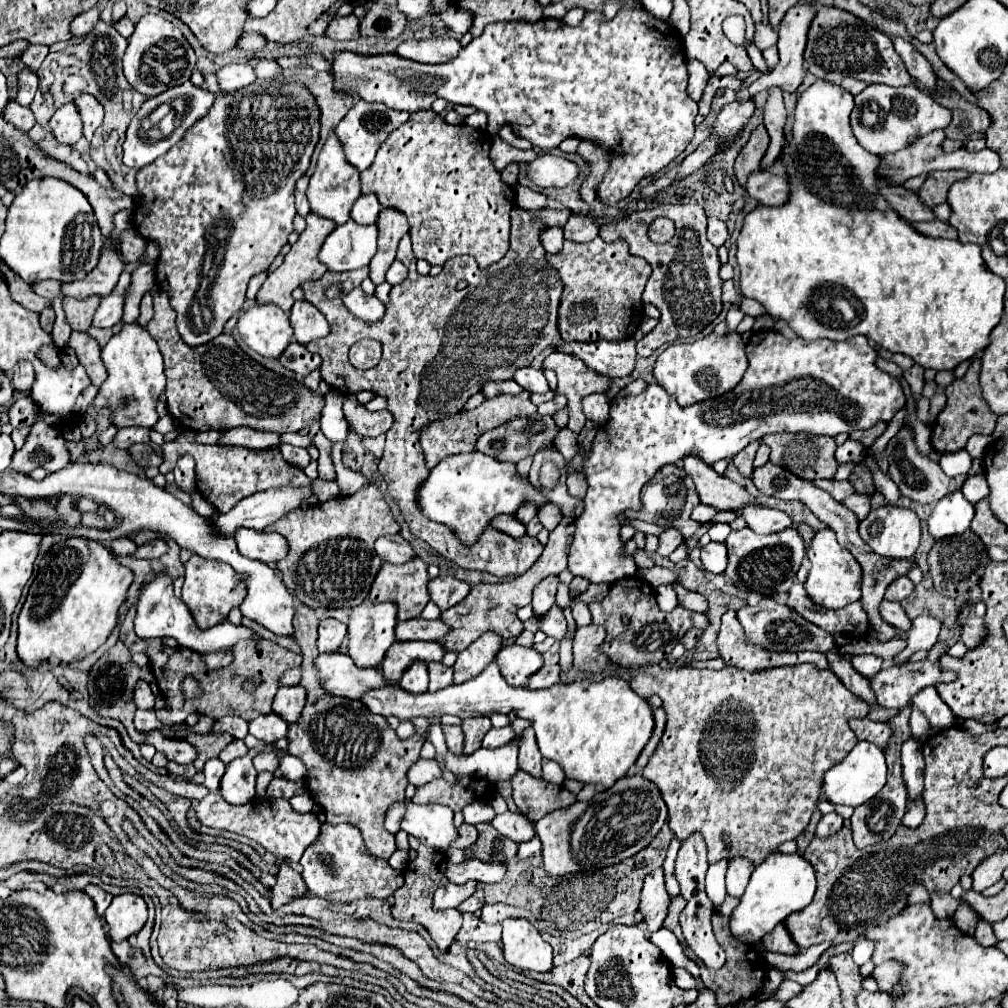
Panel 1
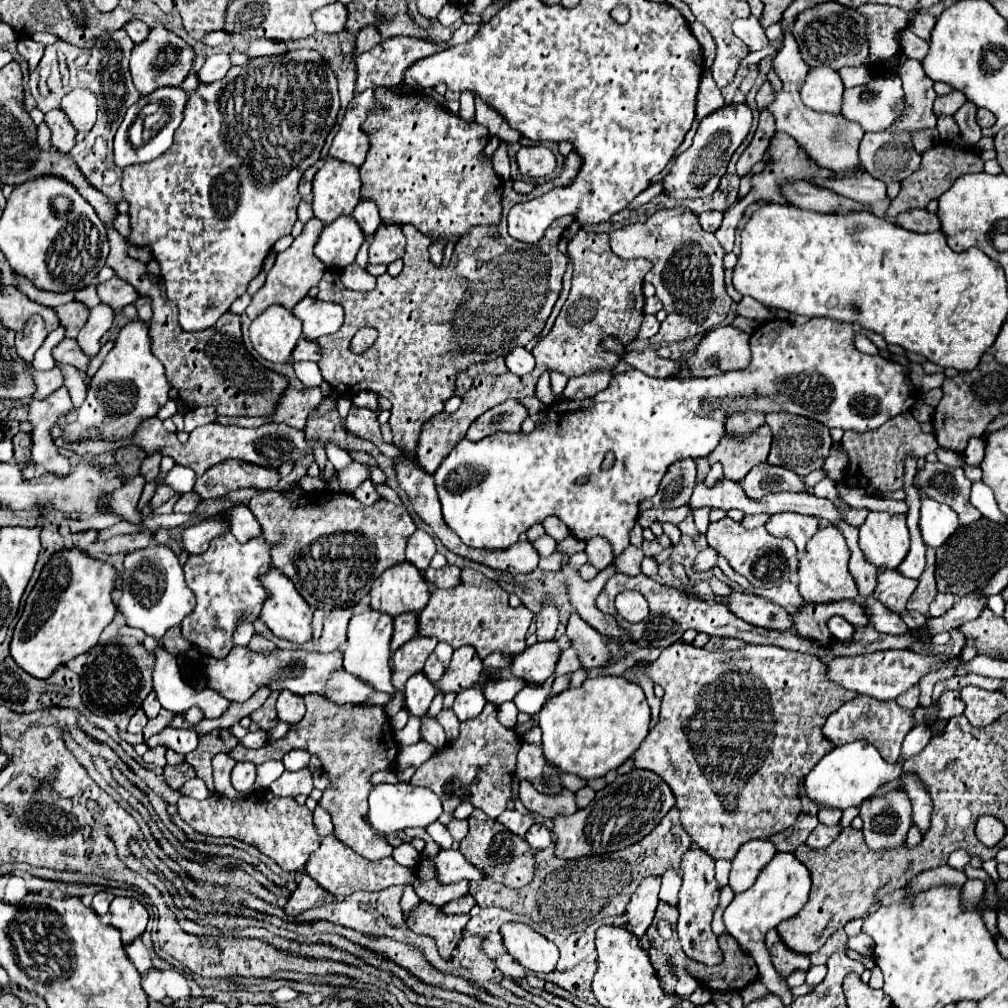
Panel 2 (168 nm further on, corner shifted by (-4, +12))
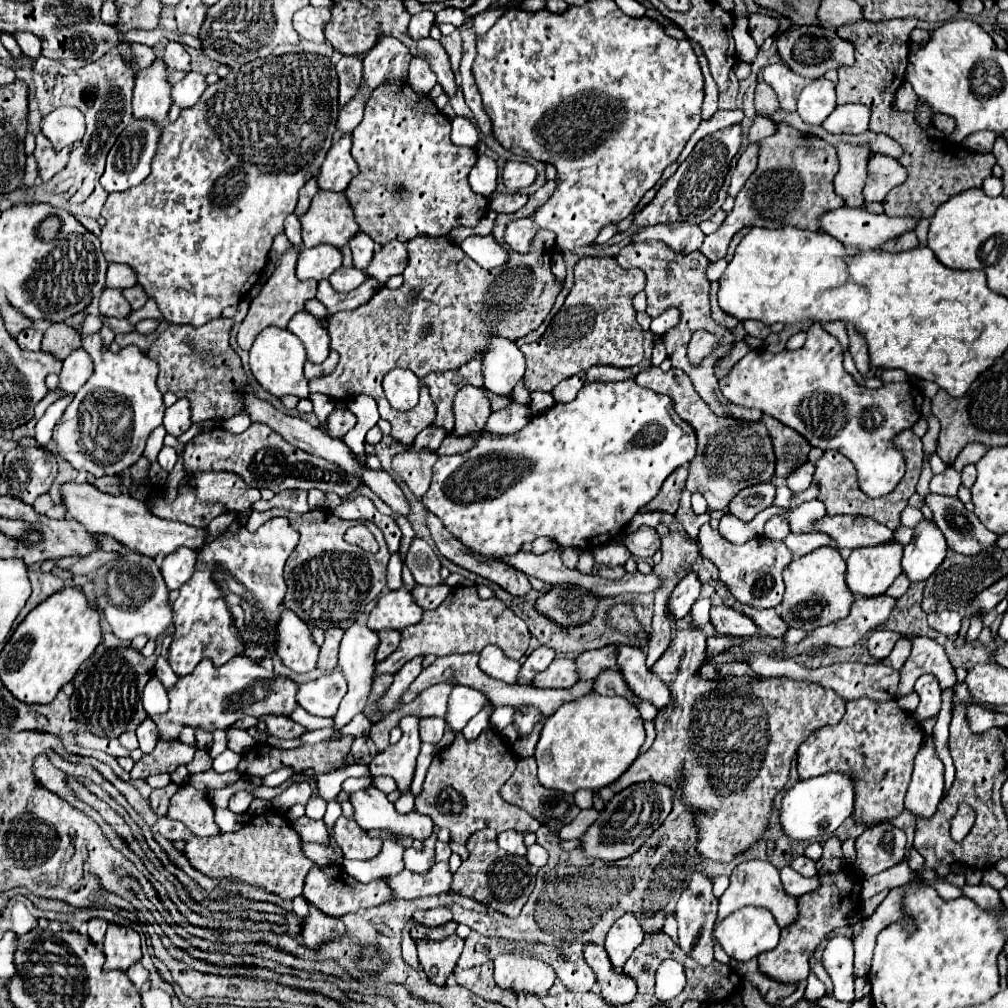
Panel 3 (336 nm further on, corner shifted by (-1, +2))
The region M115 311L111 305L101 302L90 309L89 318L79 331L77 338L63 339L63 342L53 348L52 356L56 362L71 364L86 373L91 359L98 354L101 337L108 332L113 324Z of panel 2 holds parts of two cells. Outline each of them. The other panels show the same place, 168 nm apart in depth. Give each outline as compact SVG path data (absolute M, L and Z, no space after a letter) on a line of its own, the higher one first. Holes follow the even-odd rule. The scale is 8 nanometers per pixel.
M101 302L90 309L89 318L76 339L81 350L90 355L91 359L101 349L102 344L99 343L101 337L111 328L115 314L112 306L106 302Z
M65 337L61 344L53 348L52 356L56 362L60 362L63 365L71 364L71 366L84 373L87 372L91 362L90 355L85 354L85 351L81 350L75 338Z

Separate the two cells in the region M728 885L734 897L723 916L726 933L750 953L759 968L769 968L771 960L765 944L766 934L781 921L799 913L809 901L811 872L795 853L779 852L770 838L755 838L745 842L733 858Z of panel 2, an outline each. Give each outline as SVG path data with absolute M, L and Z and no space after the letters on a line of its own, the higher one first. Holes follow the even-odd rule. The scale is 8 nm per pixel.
M755 838L745 842L732 860L728 885L734 894L745 892L777 853L777 847L770 838Z
M777 851L759 872L754 884L745 892L734 894L723 916L726 933L731 934L742 949L750 953L759 968L771 966L770 953L765 944L768 930L776 928L781 921L795 916L803 909L809 901L811 885L811 872L798 860L795 853Z

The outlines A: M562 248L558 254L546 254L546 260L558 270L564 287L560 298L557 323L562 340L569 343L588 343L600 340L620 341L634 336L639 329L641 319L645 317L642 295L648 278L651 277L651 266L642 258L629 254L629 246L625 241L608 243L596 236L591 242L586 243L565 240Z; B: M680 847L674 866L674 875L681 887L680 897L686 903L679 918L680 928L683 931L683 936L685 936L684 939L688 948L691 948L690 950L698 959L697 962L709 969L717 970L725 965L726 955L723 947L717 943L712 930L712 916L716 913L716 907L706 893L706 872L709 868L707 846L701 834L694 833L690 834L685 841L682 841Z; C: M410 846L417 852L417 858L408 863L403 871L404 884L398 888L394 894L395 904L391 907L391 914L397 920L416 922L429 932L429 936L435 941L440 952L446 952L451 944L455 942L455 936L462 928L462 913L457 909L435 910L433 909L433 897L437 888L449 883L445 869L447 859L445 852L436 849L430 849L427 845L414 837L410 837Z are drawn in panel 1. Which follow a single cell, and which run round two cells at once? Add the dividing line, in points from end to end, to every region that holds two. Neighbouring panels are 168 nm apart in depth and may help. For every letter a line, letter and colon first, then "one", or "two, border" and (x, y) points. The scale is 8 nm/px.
A: one
B: one
C: one

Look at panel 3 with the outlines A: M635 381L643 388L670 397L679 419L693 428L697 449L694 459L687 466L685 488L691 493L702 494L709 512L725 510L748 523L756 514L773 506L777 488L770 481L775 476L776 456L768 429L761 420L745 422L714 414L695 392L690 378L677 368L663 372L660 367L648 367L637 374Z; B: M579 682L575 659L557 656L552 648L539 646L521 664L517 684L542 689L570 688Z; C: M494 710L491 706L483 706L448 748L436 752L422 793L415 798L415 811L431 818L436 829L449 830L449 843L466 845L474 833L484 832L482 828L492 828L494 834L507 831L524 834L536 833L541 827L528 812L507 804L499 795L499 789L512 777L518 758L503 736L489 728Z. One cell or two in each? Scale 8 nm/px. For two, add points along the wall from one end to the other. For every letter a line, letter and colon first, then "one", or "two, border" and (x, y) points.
A: two, border (769, 483), (756, 483), (752, 486), (744, 487), (729, 502), (726, 511)
B: two, border (557, 656), (533, 680), (533, 684)
C: two, border (488, 728), (484, 729), (472, 740), (467, 740), (461, 732)

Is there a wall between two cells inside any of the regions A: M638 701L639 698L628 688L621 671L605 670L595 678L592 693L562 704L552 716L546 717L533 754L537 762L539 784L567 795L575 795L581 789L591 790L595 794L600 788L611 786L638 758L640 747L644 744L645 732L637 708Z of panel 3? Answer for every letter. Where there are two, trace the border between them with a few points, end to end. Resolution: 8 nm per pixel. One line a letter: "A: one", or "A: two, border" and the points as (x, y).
A: two, border (594, 691), (602, 695), (622, 695), (636, 707)

